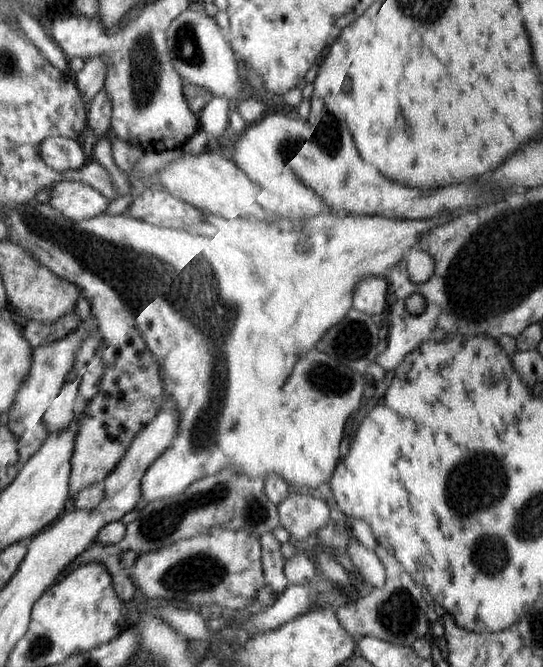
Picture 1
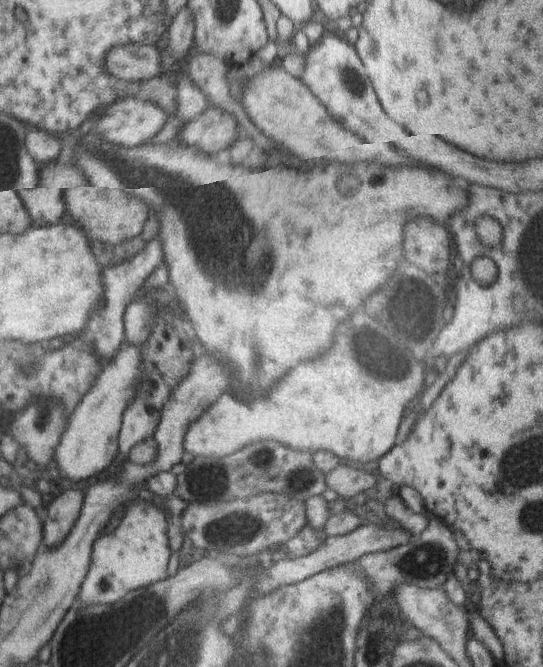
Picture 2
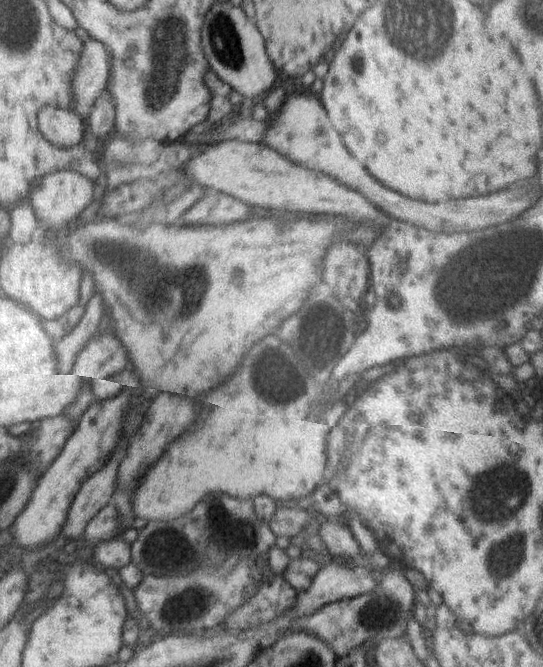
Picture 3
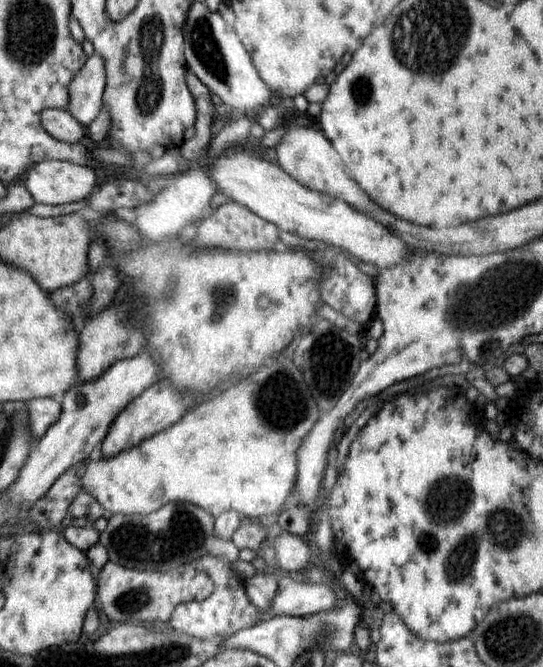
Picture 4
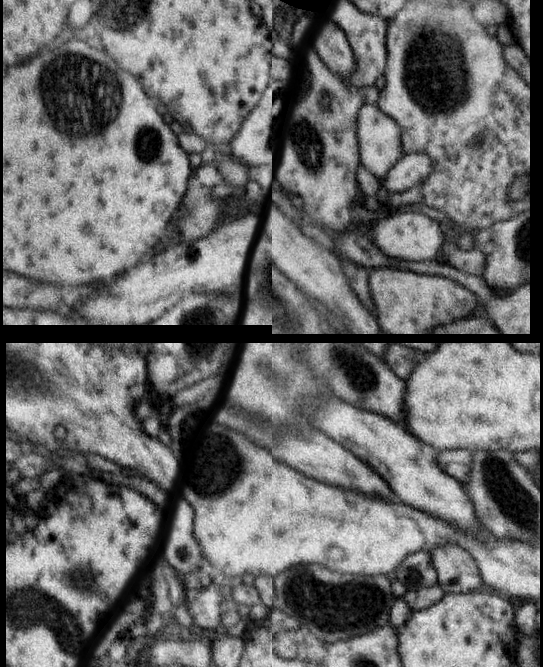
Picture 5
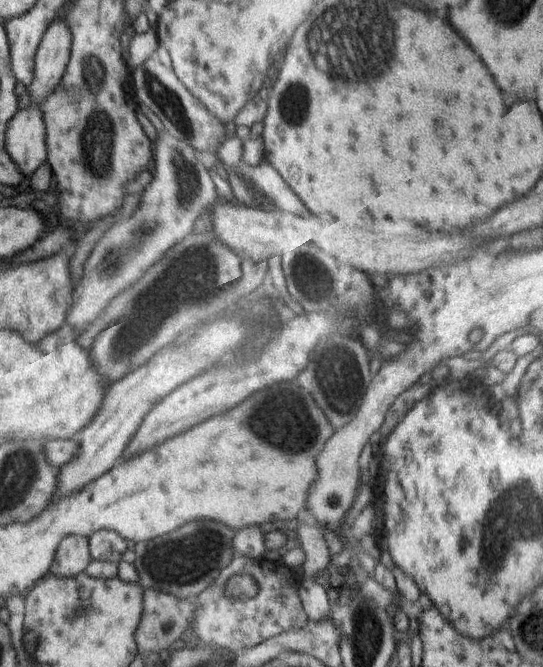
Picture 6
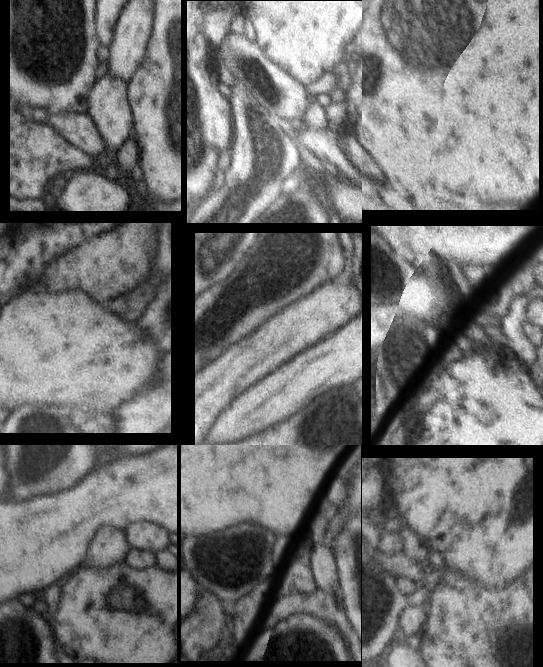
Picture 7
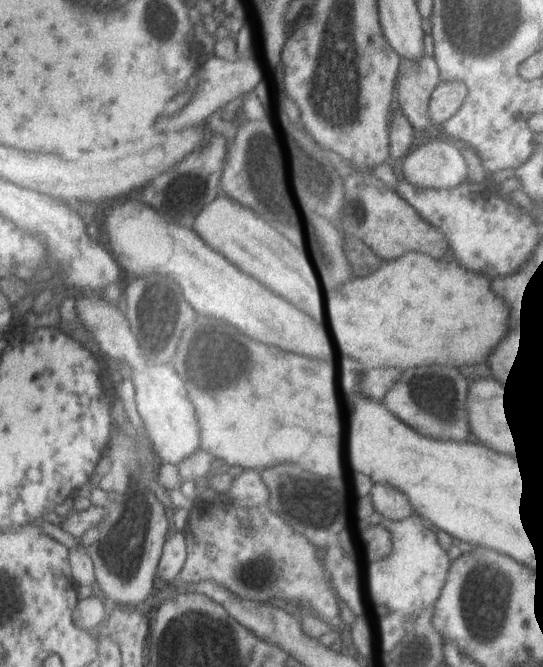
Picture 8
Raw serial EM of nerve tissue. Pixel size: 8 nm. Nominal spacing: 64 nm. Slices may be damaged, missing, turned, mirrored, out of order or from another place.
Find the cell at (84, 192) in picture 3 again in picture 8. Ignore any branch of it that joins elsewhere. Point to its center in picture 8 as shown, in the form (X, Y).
(438, 165)

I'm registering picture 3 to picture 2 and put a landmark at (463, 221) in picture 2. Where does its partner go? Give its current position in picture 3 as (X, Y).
(378, 255)

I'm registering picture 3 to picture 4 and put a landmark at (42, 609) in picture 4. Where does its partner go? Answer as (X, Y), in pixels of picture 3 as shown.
(73, 636)

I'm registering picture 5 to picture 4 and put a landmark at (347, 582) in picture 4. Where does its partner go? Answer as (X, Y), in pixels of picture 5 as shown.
(145, 638)

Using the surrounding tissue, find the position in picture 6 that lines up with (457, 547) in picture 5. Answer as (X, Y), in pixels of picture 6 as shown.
(65, 530)

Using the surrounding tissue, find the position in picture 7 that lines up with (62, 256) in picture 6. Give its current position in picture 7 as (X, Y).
(132, 227)

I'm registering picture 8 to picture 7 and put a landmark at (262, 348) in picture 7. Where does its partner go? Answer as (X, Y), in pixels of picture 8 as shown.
(294, 274)

